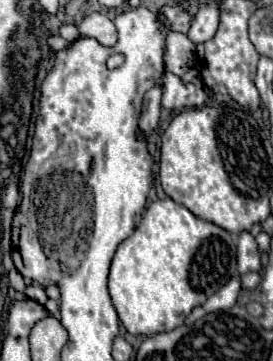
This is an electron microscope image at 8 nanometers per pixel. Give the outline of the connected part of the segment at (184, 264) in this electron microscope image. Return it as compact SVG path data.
M173 199L153 201L131 237L127 237L111 263L109 293L119 313L121 323L131 335L155 335L173 331L183 325L185 317L199 305L203 305L213 293L217 293L231 277L237 275L237 249L233 237L215 223L195 217L187 207Z

